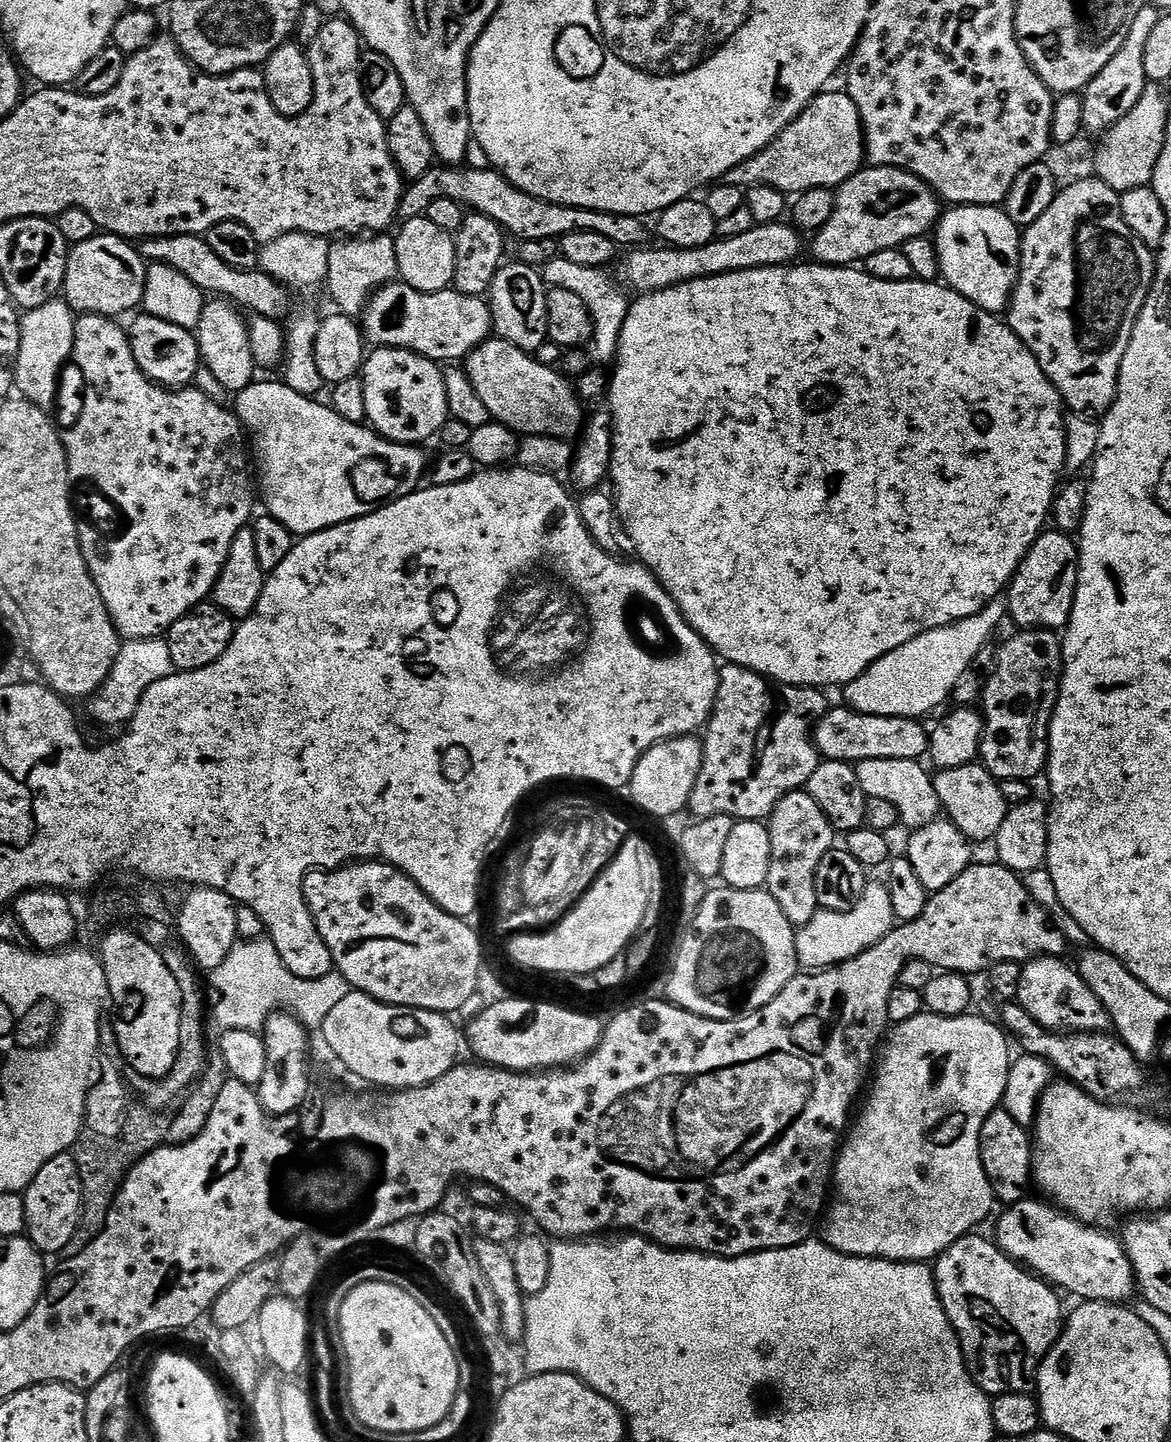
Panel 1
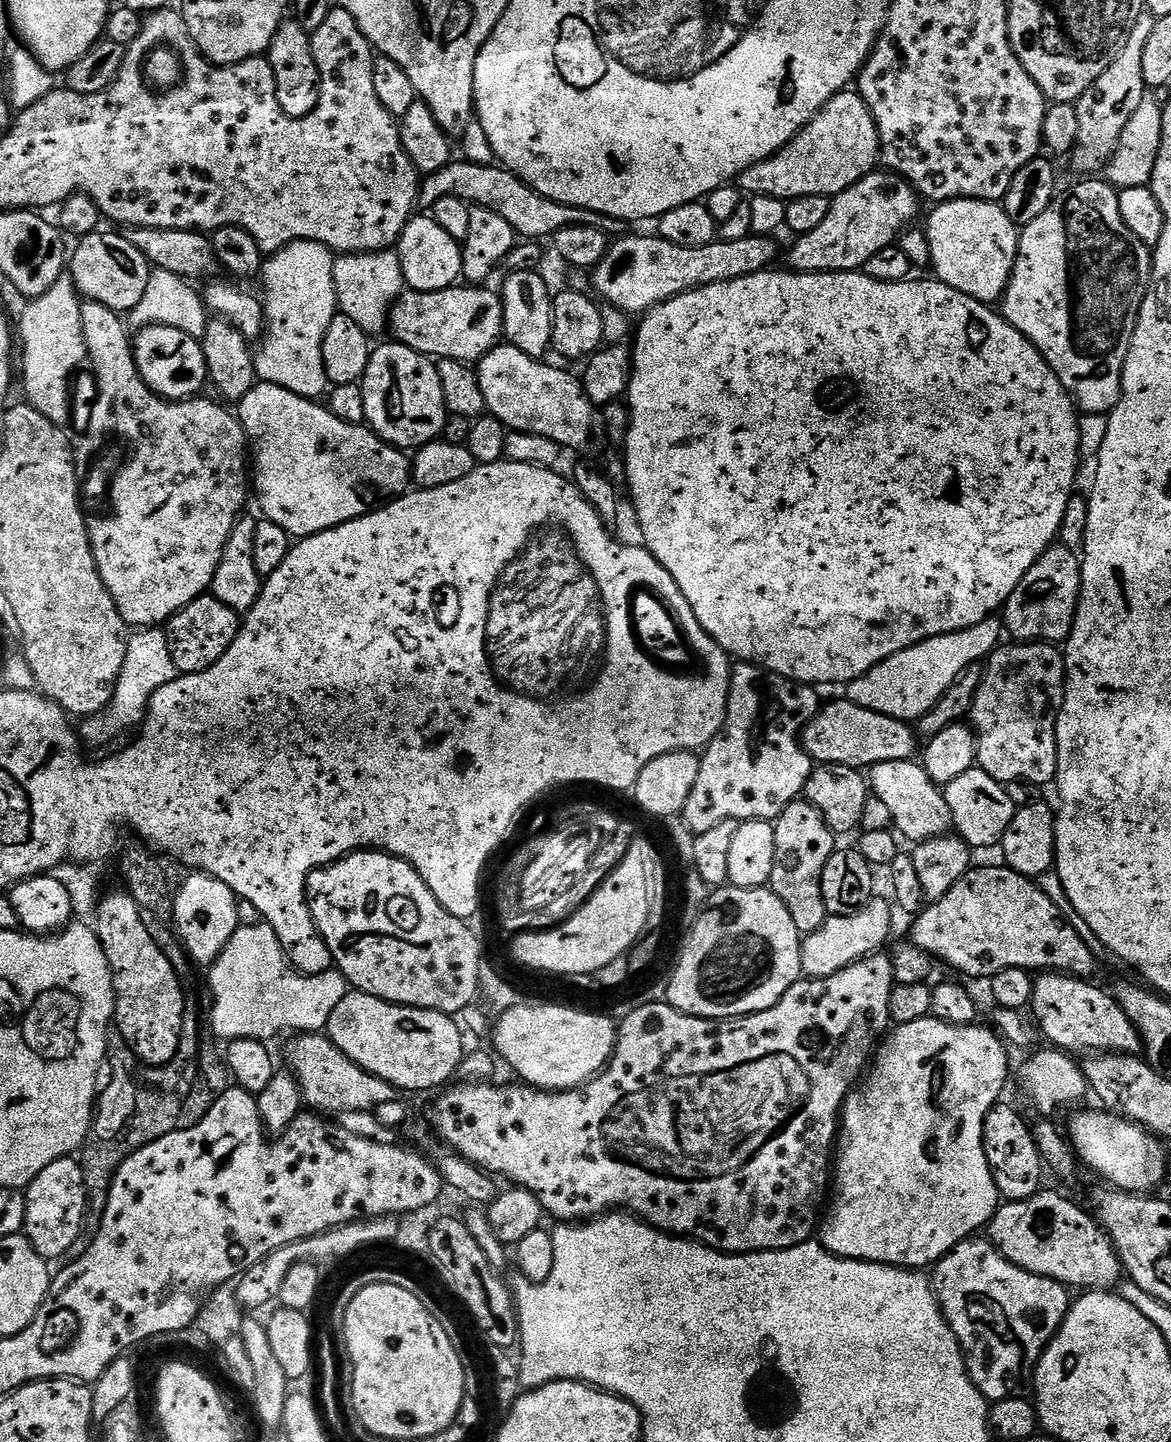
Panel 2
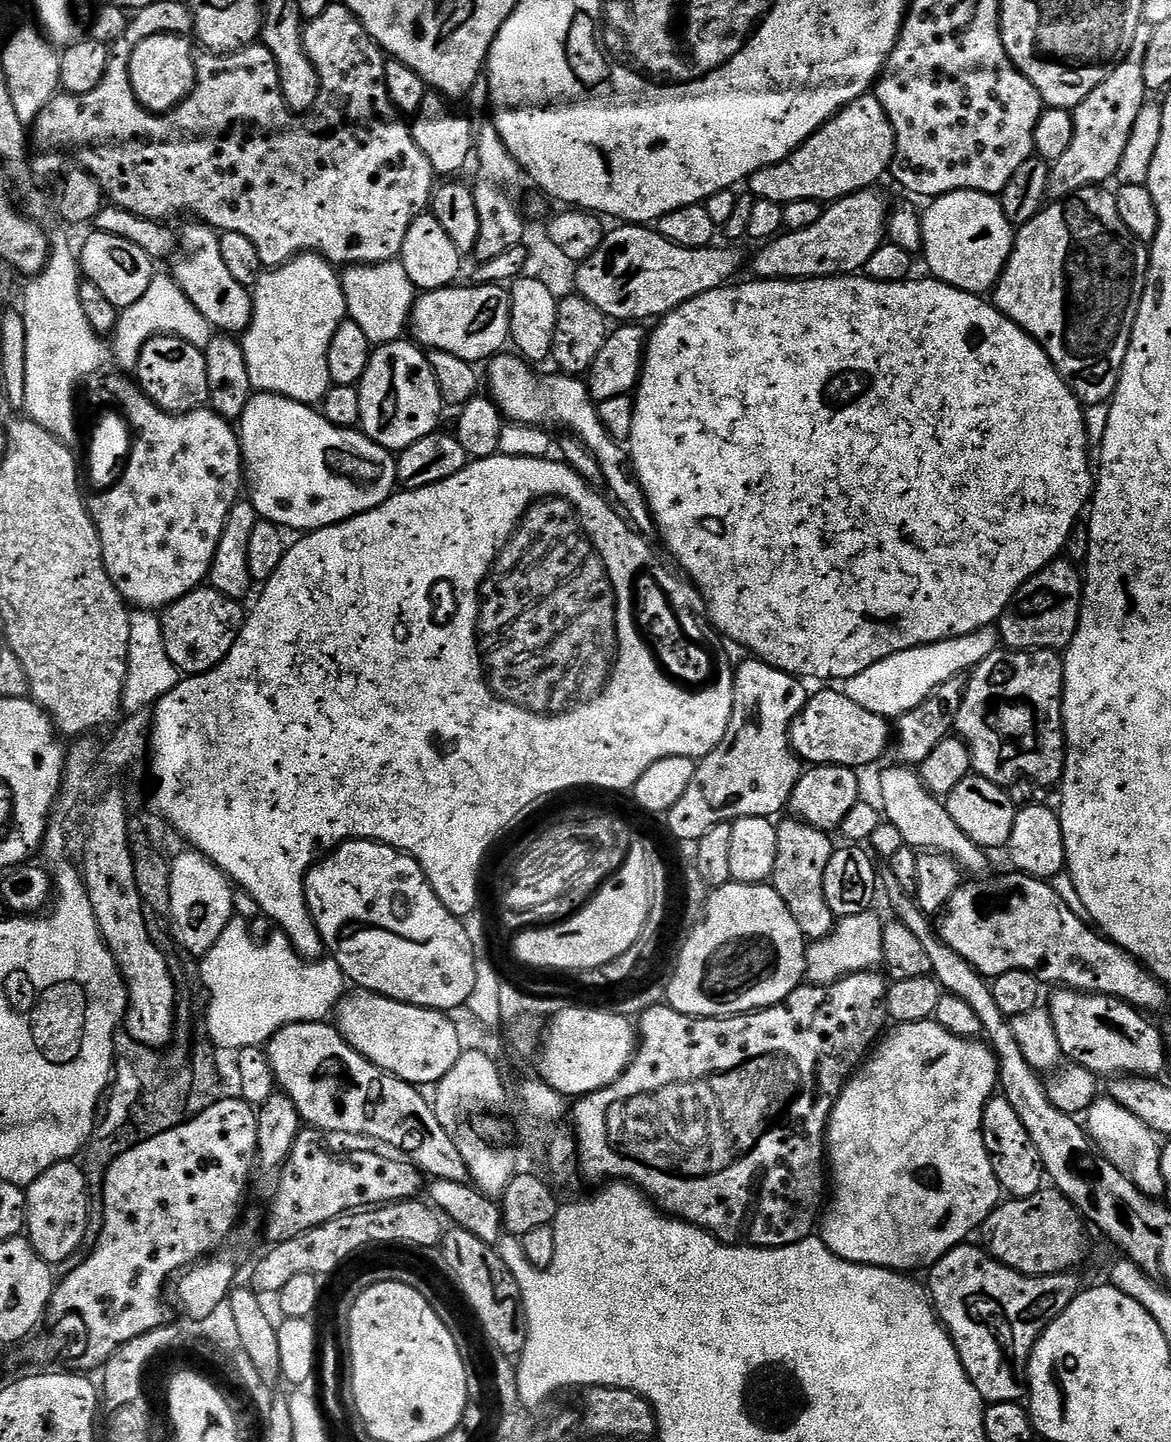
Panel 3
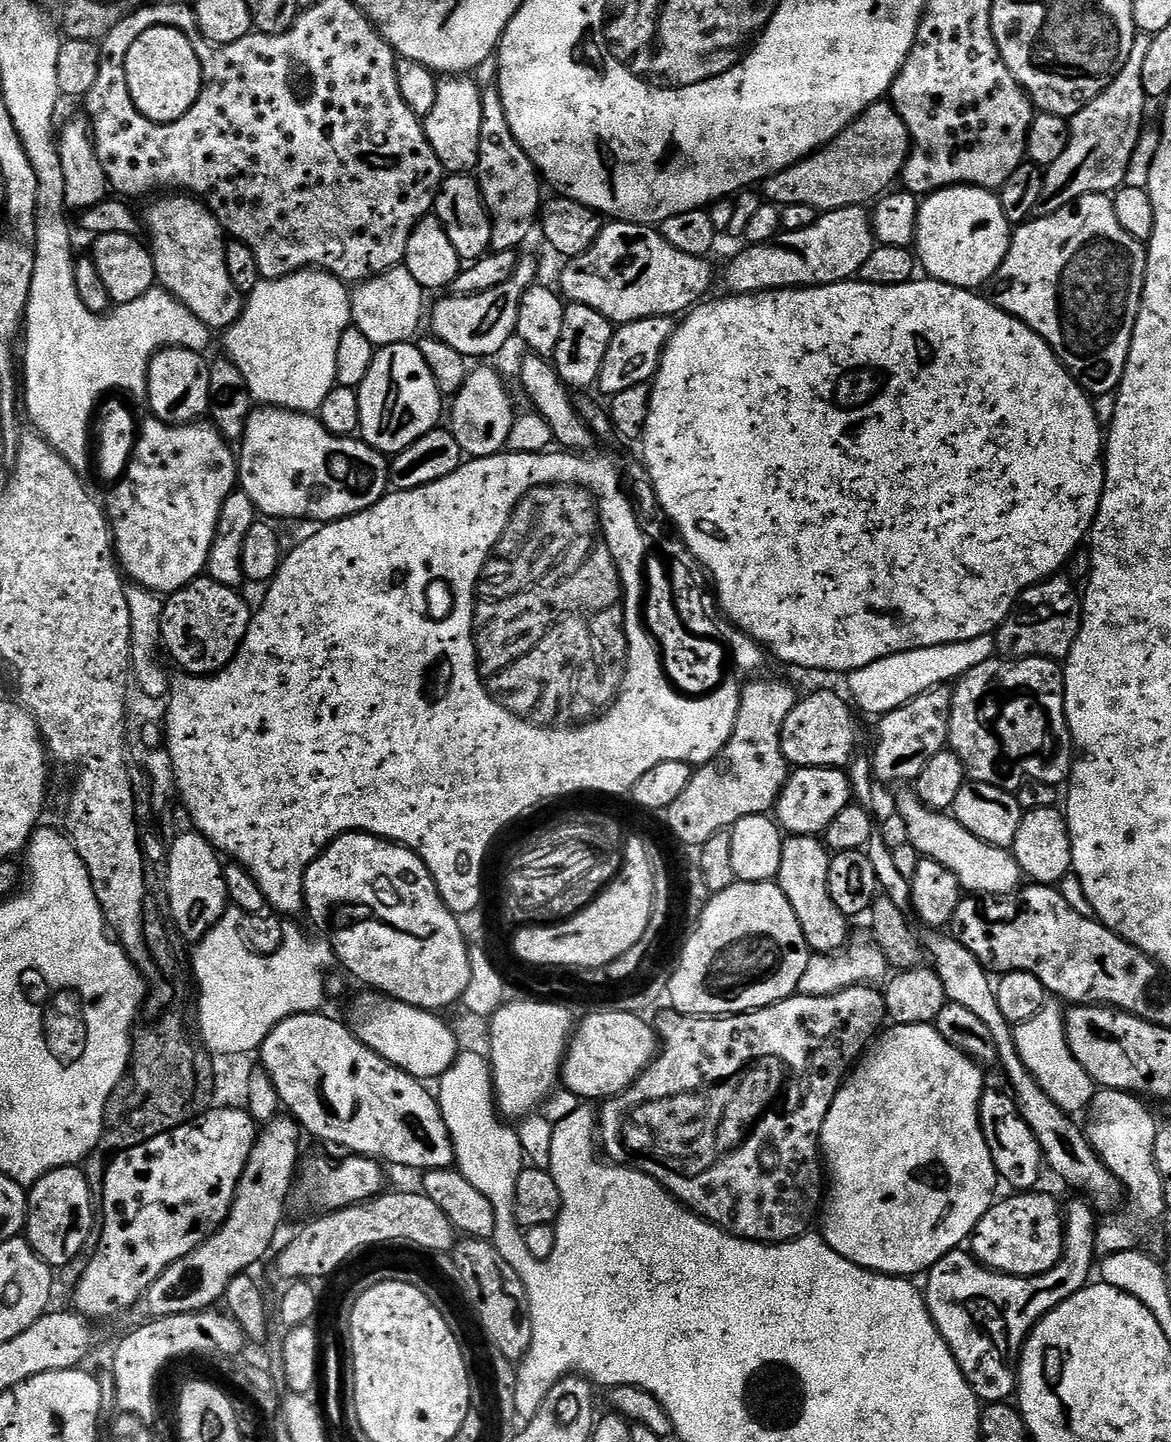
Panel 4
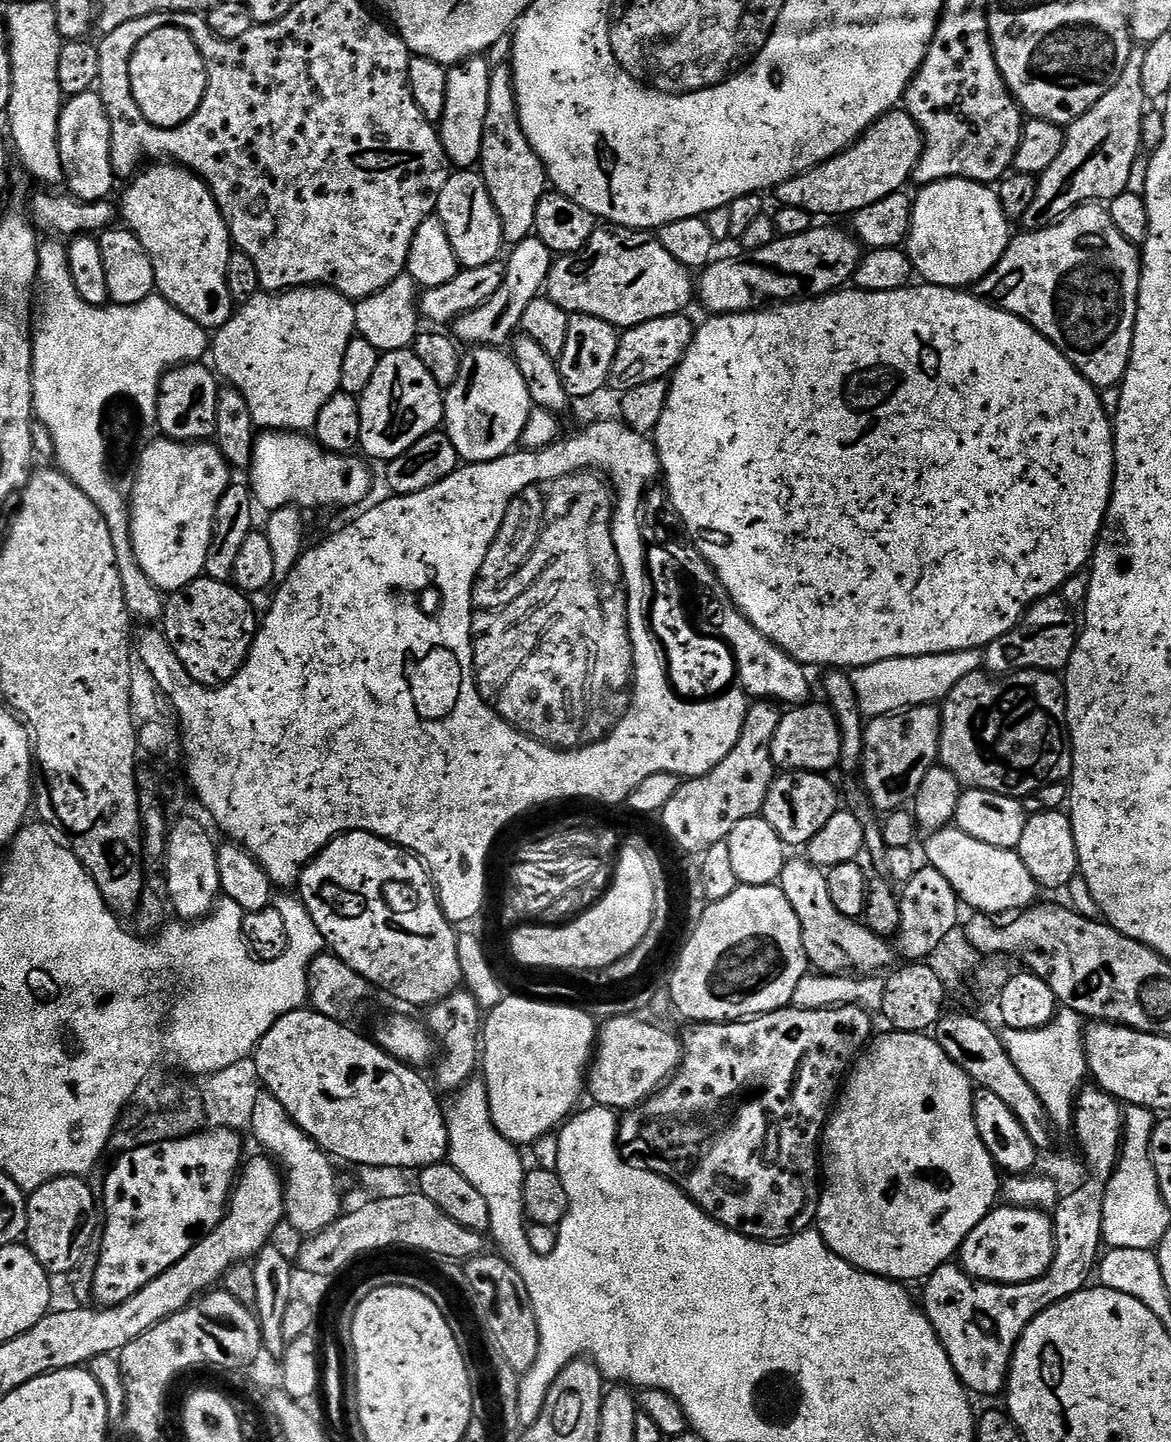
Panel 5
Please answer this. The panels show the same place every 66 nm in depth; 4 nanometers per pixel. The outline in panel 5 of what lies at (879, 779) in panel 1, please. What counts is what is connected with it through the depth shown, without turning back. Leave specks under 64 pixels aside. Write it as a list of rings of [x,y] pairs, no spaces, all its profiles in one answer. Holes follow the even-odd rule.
[[[938,828],[923,841],[929,865],[954,886],[965,905],[980,914],[1015,914],[1021,908],[1037,903],[1038,885],[1022,862],[1019,851],[998,846],[986,846],[978,838],[970,838],[961,828]]]

